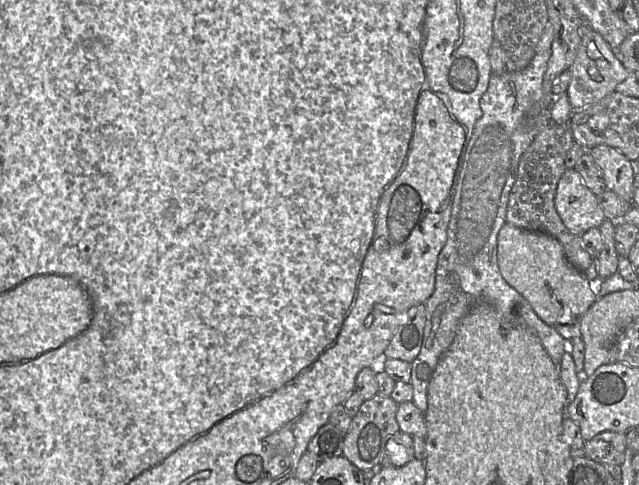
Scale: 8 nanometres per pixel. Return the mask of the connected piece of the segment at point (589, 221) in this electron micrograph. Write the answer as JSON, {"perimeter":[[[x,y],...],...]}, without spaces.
{"perimeter":[[[575,168],[566,169],[560,178],[554,202],[563,224],[576,236],[581,236],[591,228],[599,228],[606,219],[596,195],[586,187]]]}

